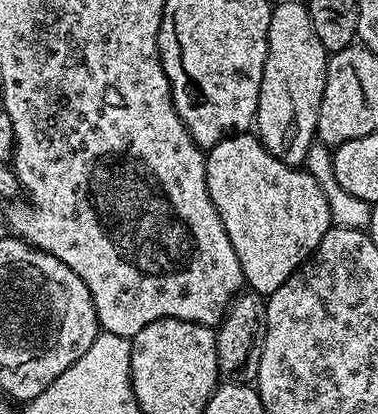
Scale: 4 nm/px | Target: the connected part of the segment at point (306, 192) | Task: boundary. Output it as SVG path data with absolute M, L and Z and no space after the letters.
M252 132L247 134L233 134L230 138L223 138L214 149L207 151L204 163L206 164L206 188L210 192L210 200L218 212L222 224L226 228L226 236L230 236L230 244L234 244L234 252L240 261L245 283L247 283L255 293L261 296L274 293L278 288L282 288L282 284L286 284L286 280L291 274L293 274L295 270L298 270L300 265L316 251L318 244L322 244L322 236L326 236L326 232L332 226L332 217L330 216L328 201L322 192L322 188L318 184L318 180L314 180L314 176L309 174L307 169L288 166L282 160L275 158L269 150L262 145L259 137Z

